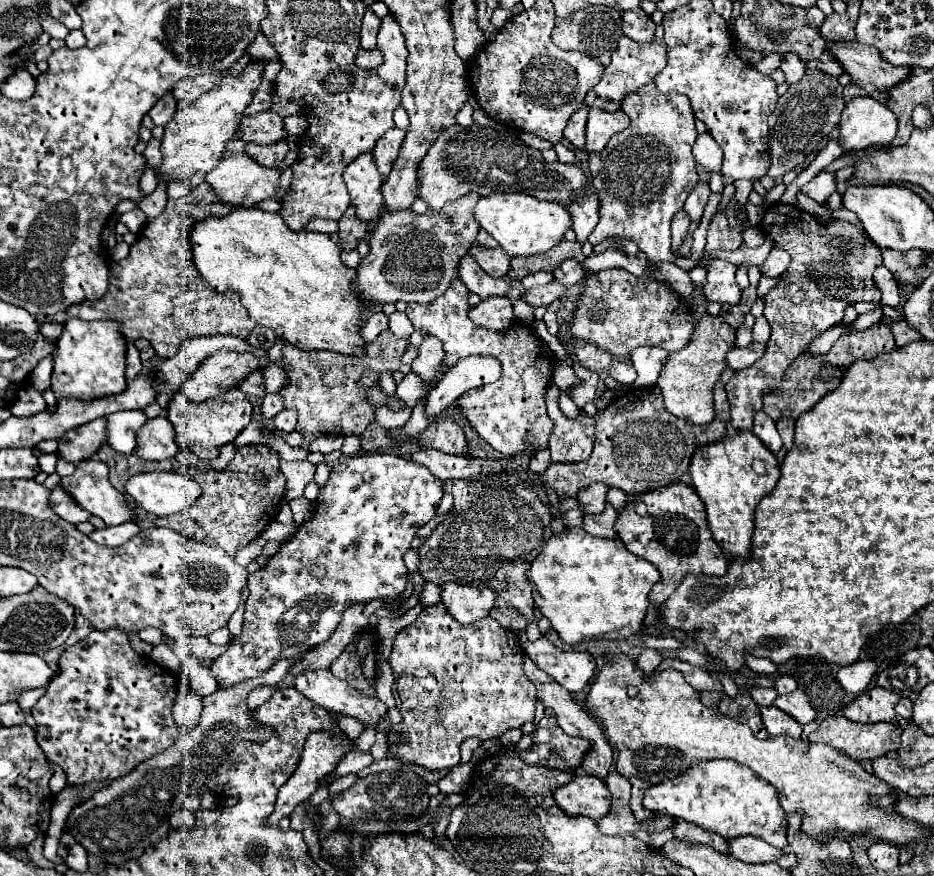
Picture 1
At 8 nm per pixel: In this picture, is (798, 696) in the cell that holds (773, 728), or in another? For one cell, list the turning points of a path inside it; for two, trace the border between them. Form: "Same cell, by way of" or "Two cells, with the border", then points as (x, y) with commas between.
Two cells, with the border (773, 705), (776, 708), (781, 709), (781, 711), (787, 713), (788, 716), (792, 717), (792, 720), (797, 721), (797, 723), (800, 723), (803, 726)

